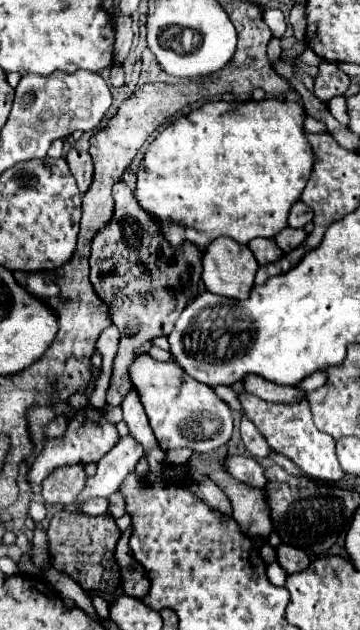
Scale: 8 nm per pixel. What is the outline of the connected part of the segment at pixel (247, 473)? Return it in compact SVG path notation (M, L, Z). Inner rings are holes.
M225 457L225 469L239 479L241 483L253 487L253 489L263 489L267 479L263 467L253 459L253 457Z

